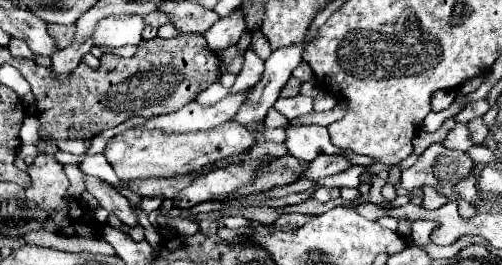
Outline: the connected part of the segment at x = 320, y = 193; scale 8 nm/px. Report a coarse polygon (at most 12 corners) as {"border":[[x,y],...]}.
{"border":[[319,187],[313,193],[317,201],[339,197],[337,187]]}

